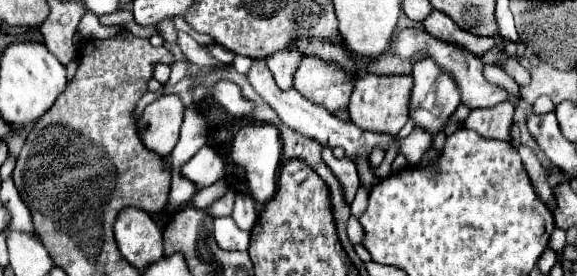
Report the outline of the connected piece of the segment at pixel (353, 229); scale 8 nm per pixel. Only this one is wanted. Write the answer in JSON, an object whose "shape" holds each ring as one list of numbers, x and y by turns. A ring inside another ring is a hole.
{"shape":[[349,217,349,221,347,221,347,237,351,239,351,243,363,241,363,227,355,217]]}

